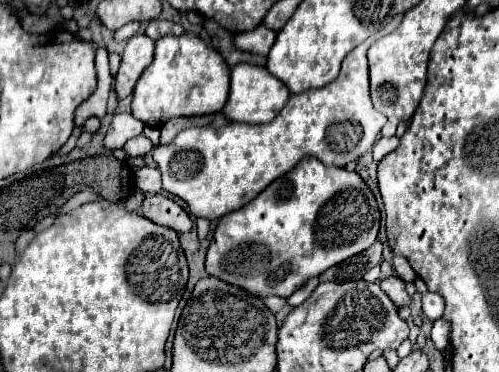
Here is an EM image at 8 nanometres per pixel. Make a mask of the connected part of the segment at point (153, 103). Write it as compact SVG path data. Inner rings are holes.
M193 33L179 37L165 35L155 41L155 55L151 65L141 73L131 111L149 127L161 127L173 117L193 117L219 113L229 93L229 67L223 57Z

